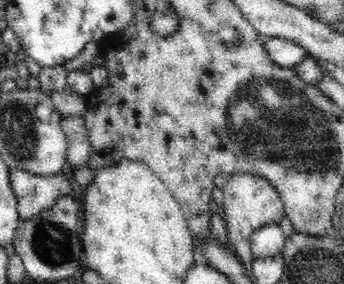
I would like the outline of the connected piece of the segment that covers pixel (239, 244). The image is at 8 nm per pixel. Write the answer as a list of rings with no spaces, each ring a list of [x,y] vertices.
[[[249,173],[228,175],[222,190],[224,197],[221,213],[228,232],[228,242],[240,262],[251,268],[253,263],[250,251],[251,235],[262,226],[279,223],[286,215],[282,197],[266,178]]]

